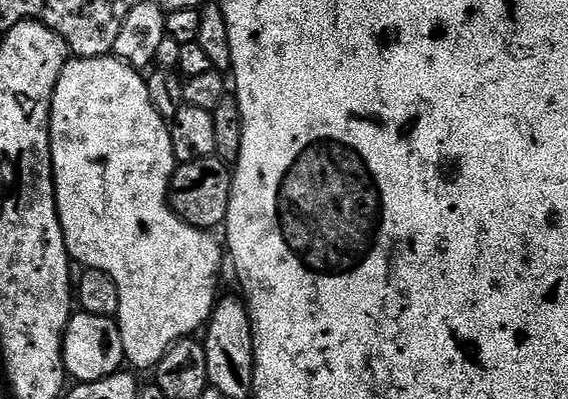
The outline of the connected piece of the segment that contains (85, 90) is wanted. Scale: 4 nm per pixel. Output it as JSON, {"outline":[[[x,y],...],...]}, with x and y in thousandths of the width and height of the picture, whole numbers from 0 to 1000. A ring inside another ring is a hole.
{"outline":[[[197,135],[150,140],[121,148],[111,175],[106,178],[99,223],[92,236],[88,346],[92,348],[92,439],[99,454],[99,524],[102,526],[102,546],[109,566],[120,639],[136,664],[139,664],[137,659],[150,662],[146,667],[150,674],[164,682],[185,682],[194,697],[201,697],[201,717],[208,717],[208,737],[211,739],[208,810],[215,837],[220,905],[227,915],[232,910],[234,925],[273,925],[292,887],[292,877],[299,877],[299,867],[306,857],[350,835],[364,815],[384,749],[380,719],[387,712],[387,659],[393,652],[396,659],[398,652],[398,632],[389,604],[386,612],[373,594],[379,589],[371,579],[335,566],[312,531],[305,531],[301,511],[296,509],[296,456],[303,449],[313,419],[306,366],[303,363],[303,326],[298,303],[271,266],[271,256],[264,246],[259,198],[241,173],[229,168],[218,150],[206,150],[202,138]],[[204,531],[211,531],[211,541],[218,551],[197,551],[202,546]]]}

